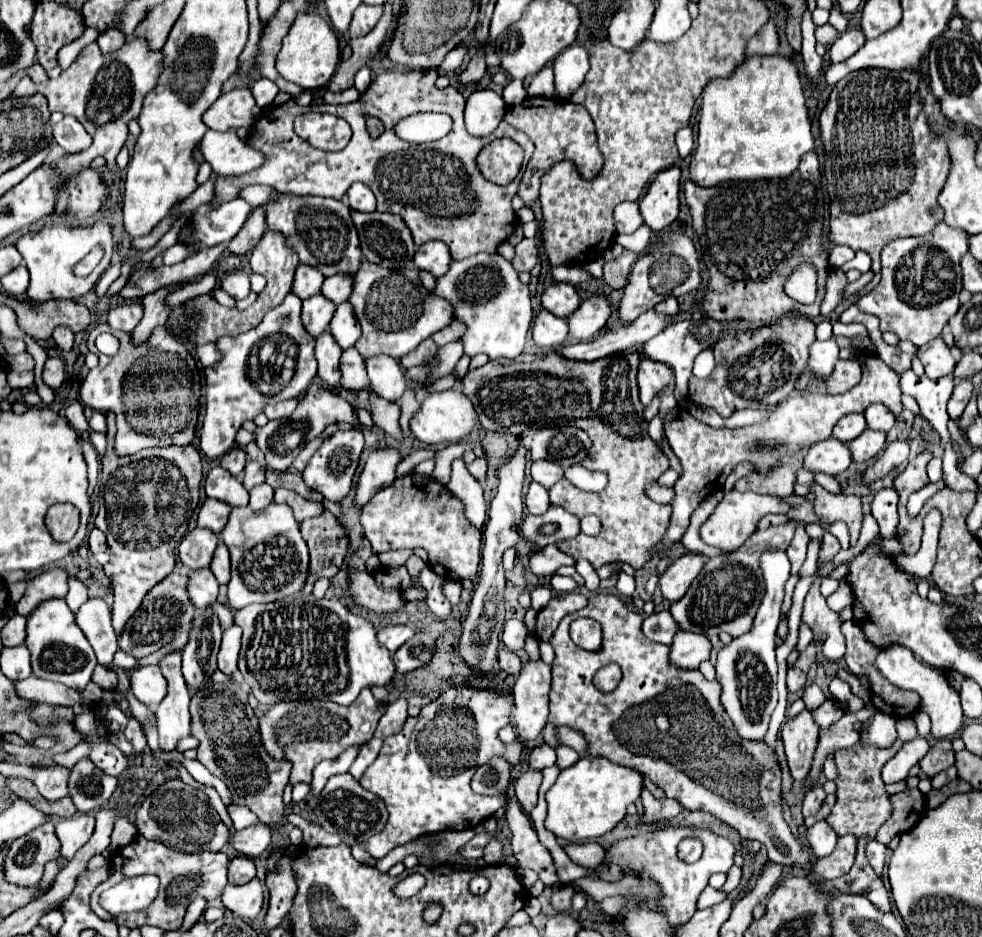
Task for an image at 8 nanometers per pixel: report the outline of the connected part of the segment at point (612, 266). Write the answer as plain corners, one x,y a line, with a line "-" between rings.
625,250
621,256
617,256
615,260
609,260
605,264
605,274
603,274
603,280
605,284
609,284
611,288
623,288
625,282
627,282
627,276
633,268
633,264
637,262
637,258
641,258
643,254
637,254
637,252
629,252

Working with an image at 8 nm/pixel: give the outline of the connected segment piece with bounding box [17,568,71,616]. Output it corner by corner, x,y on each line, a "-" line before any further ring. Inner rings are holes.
51,568
47,572
37,574
29,580
23,598
17,602
17,612
21,616
29,616
39,602
49,598
65,598
69,578
69,572
63,568

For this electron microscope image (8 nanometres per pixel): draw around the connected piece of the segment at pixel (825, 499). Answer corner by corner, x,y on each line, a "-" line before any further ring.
813,486
815,512
827,522
845,522
849,528
850,547
855,546
861,528
862,503
856,495
837,496
821,486

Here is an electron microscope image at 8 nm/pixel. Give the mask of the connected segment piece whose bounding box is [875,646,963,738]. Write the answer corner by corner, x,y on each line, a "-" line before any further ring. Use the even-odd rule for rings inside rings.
891,646
879,652
879,656
875,658
875,668
889,678
891,684
899,686
899,688
909,688
915,690
921,696
921,710
925,714
929,714
931,718
931,732
935,738
947,738
953,736
961,730
963,726
963,710
957,698
957,692
951,690
951,684
947,682
947,678
943,676
941,670
935,670
931,666
927,666
925,662
917,660
911,650
903,648
903,646

